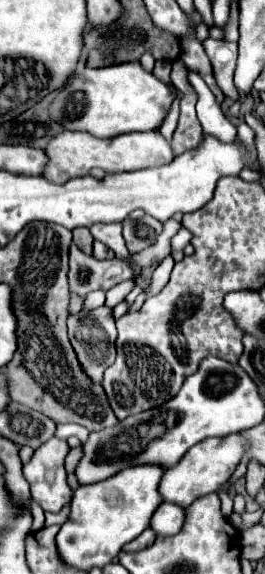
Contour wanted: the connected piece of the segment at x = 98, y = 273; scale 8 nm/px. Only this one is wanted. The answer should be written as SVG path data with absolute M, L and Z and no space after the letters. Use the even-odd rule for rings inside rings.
M76 244L69 248L70 292L86 296L92 290L110 290L112 286L130 280L132 270L126 266L124 260L96 260L94 256L86 256Z

